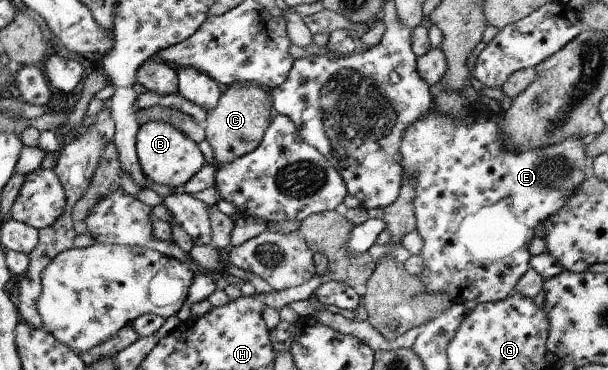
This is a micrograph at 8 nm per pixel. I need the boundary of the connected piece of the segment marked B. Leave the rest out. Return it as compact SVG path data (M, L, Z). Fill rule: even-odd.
M148 121L136 135L138 162L149 181L172 189L184 188L185 184L207 164L198 144L176 127L162 121Z

